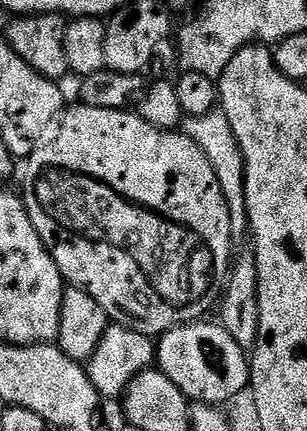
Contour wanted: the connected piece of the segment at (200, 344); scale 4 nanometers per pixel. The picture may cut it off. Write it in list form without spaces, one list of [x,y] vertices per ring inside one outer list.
[[[200,320],[198,322],[189,322],[182,326],[174,326],[171,330],[164,330],[157,338],[157,368],[165,376],[169,376],[169,380],[173,380],[173,384],[177,384],[177,388],[181,388],[181,392],[195,404],[206,404],[209,406],[219,406],[223,402],[231,402],[244,389],[248,389],[251,381],[251,363],[249,361],[248,351],[241,348],[241,344],[237,344],[237,340],[233,340],[233,336],[229,336],[229,332],[218,321],[207,322],[211,320]]]

